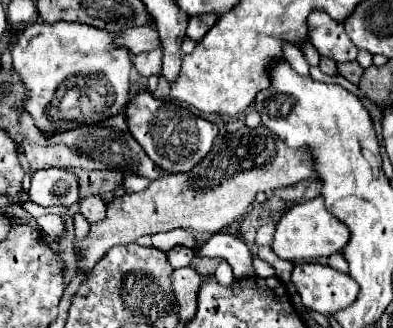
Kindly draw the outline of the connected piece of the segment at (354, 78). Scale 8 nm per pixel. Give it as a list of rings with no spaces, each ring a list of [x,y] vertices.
[[[357,61],[339,63],[337,69],[339,69],[339,73],[341,73],[347,81],[351,81],[351,83],[355,83],[355,85],[359,83],[359,79],[361,79],[361,75],[363,75],[363,67],[361,67]]]

